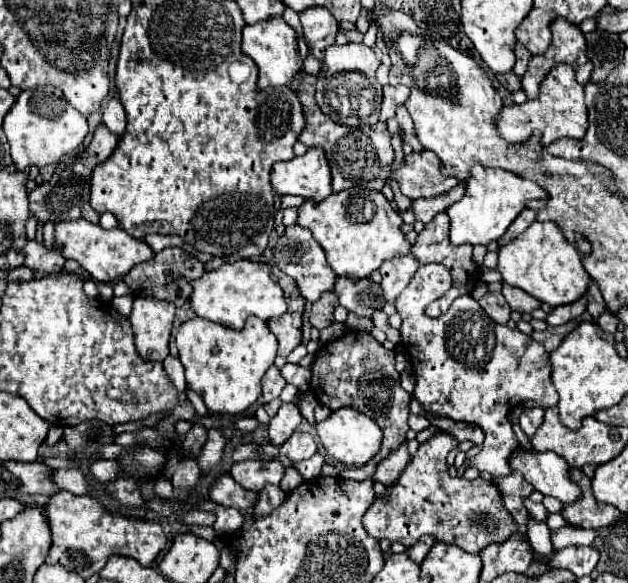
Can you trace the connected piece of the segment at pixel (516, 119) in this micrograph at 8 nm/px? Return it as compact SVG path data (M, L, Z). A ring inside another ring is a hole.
M558 64L542 82L540 98L528 100L524 104L506 106L498 116L498 132L510 144L524 144L534 130L542 132L542 144L550 146L560 138L580 140L588 130L586 104L584 104L584 86L576 82L576 72L568 64Z

